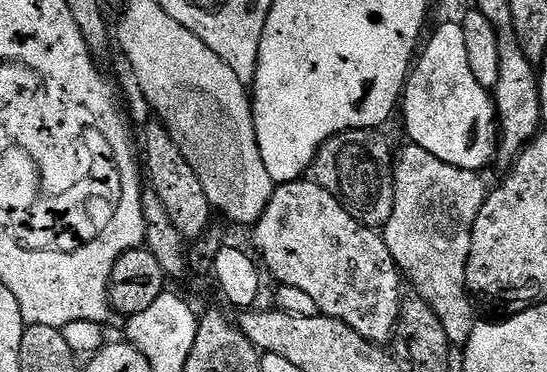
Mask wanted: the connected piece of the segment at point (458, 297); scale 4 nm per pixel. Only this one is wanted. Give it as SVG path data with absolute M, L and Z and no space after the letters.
M407 142L404 143L404 148L394 153L393 167L395 170L395 201L393 202L393 214L389 214L389 222L384 224L381 229L381 235L385 246L389 250L389 254L394 258L395 265L399 267L400 273L412 284L412 288L416 295L422 298L425 303L433 310L433 314L437 314L437 319L440 320L441 326L445 330L445 334L449 338L452 346L466 346L469 338L473 334L477 323L475 317L476 305L473 303L473 297L467 291L467 263L469 262L469 250L471 249L471 235L473 234L473 222L477 222L477 214L481 210L481 206L487 200L489 191L488 185L483 185L483 180L478 171L469 169L458 169L457 166L449 166L449 162L441 162L441 158L433 158L433 154L429 154L429 150L421 150L421 146Z

